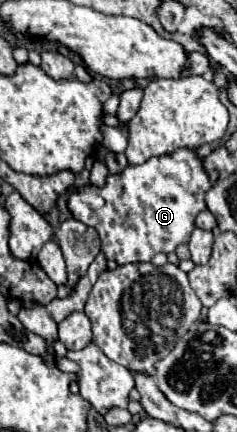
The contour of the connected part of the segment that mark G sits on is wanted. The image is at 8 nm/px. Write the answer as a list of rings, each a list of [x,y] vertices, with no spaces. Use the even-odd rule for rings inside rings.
[[[177,149],[171,155],[153,157],[141,165],[128,165],[121,175],[107,177],[107,185],[97,189],[93,185],[83,187],[81,191],[69,197],[69,209],[75,219],[85,225],[91,225],[101,235],[101,251],[107,259],[117,263],[137,263],[151,261],[155,253],[171,253],[177,245],[187,243],[191,231],[195,229],[195,217],[205,209],[205,193],[211,189],[211,181],[203,171],[201,159],[197,159],[191,149]]]

